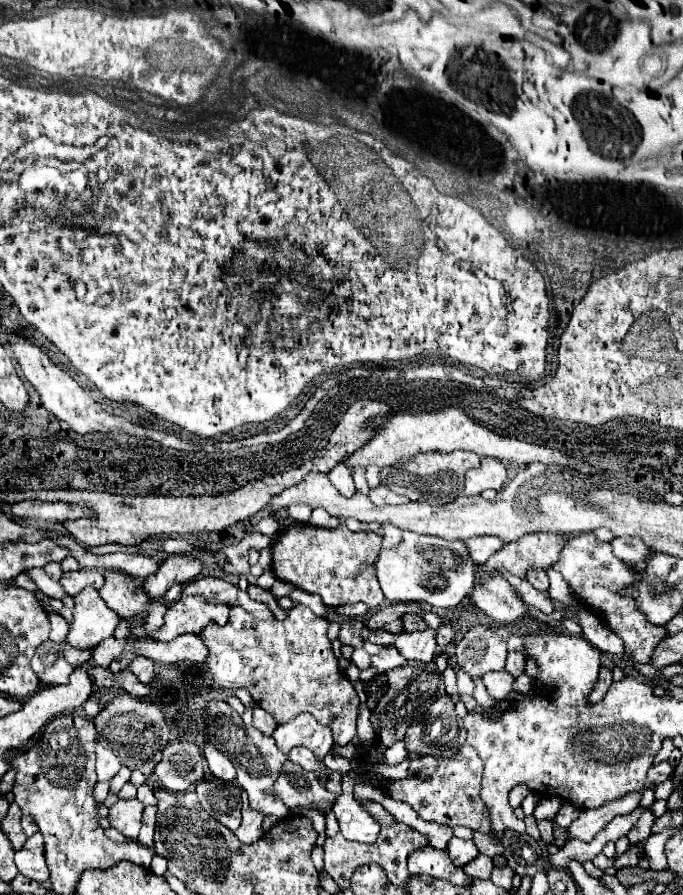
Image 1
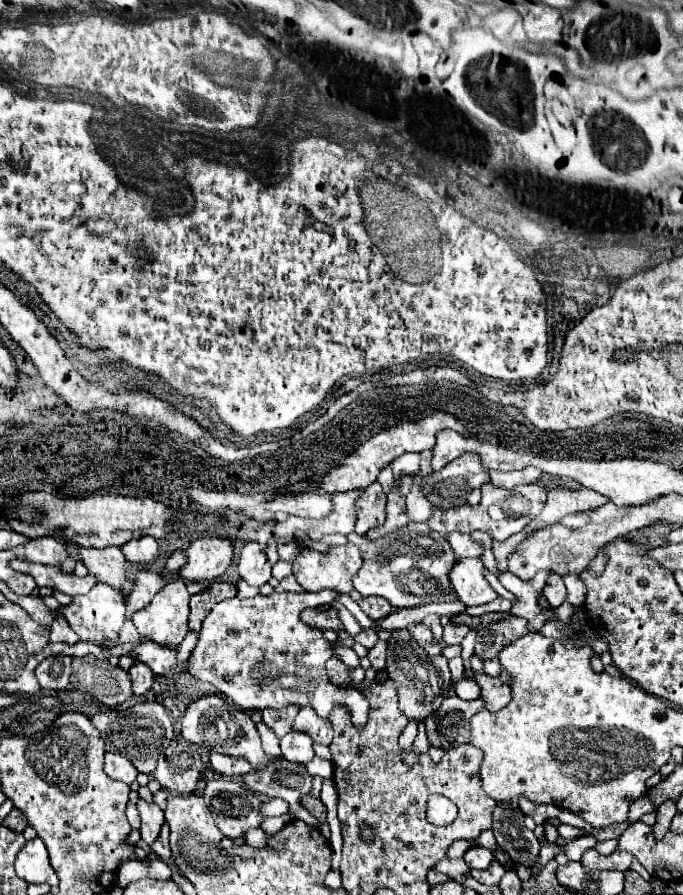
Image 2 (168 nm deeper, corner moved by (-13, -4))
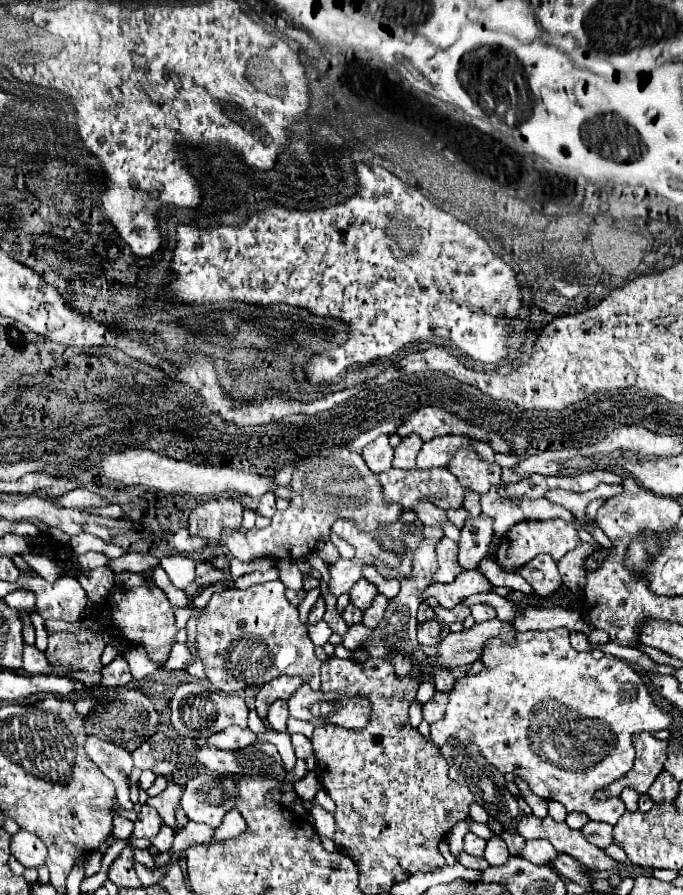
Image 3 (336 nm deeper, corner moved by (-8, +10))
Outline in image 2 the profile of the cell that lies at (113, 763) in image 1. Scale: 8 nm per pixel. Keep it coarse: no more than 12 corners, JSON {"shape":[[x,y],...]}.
{"shape":[[105,754],[105,772],[131,784],[139,774],[127,758]]}

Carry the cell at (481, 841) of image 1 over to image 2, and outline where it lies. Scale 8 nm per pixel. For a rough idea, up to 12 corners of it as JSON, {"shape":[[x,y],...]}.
{"shape":[[491,830],[481,832],[475,840],[477,846],[483,846],[491,852],[497,850],[497,842]]}

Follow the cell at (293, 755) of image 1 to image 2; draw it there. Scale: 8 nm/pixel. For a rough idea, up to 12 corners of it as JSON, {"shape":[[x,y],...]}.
{"shape":[[291,730],[281,740],[289,762],[309,764],[315,758],[313,740]]}

